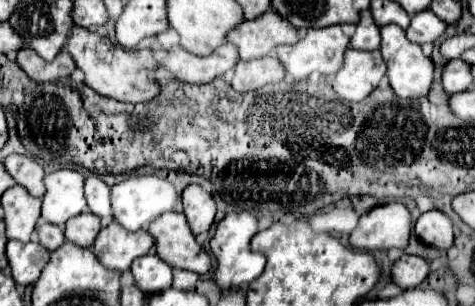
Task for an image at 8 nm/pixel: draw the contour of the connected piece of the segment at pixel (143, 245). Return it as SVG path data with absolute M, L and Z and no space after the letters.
M117 223L103 227L93 243L93 253L97 259L113 271L127 271L133 259L145 255L153 247L153 237L147 231L125 231Z

